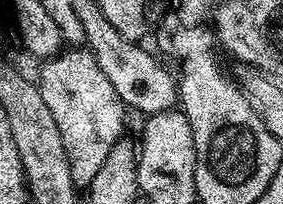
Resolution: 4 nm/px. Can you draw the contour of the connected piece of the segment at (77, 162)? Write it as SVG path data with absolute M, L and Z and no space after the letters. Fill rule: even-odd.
M88 47L66 48L64 51L58 53L56 57L48 58L48 60L46 60L44 62L44 64L42 64L42 65L45 65L45 66L42 67L41 74L39 74L39 75L36 74L35 80L36 80L37 86L39 87L39 91L43 95L44 101L47 103L47 107L49 108L49 110L51 110L51 116L55 118L55 123L57 126L59 126L59 135L63 135L63 143L67 147L67 159L71 163L71 175L73 176L73 182L75 182L75 184L78 185L79 187L88 187L88 185L91 183L91 181L93 179L95 179L95 174L98 173L99 167L103 167L103 162L107 159L107 155L111 155L111 151L113 150L113 144L115 144L116 141L122 140L123 133L121 133L121 128L123 128L125 125L125 113L127 114L127 107L125 106L124 103L121 102L121 100L119 99L119 95L115 95L115 87L111 87L111 83L110 83L110 81L108 81L107 75L103 75L102 69L99 68L99 63L95 63L95 55L91 55L91 51L88 49ZM100 97L101 97L101 105L103 108L105 108L105 110L103 110L102 113L101 113L100 107L96 105L96 101L99 100Z

